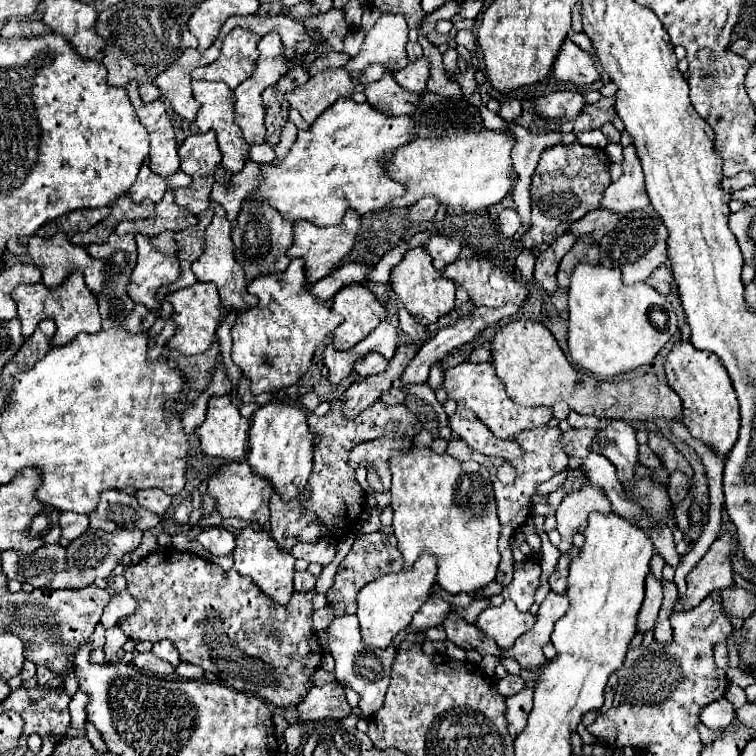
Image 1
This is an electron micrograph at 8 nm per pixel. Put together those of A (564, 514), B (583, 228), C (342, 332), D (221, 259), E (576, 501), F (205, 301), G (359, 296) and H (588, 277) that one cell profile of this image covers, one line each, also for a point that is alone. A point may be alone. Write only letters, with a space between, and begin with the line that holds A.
A E
B
C G
D
F
H

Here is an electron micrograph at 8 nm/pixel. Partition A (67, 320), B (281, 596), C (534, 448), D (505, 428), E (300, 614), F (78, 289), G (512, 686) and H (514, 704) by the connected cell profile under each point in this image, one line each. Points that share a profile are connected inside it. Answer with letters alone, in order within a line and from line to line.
A F
B
C
D
E
G
H

